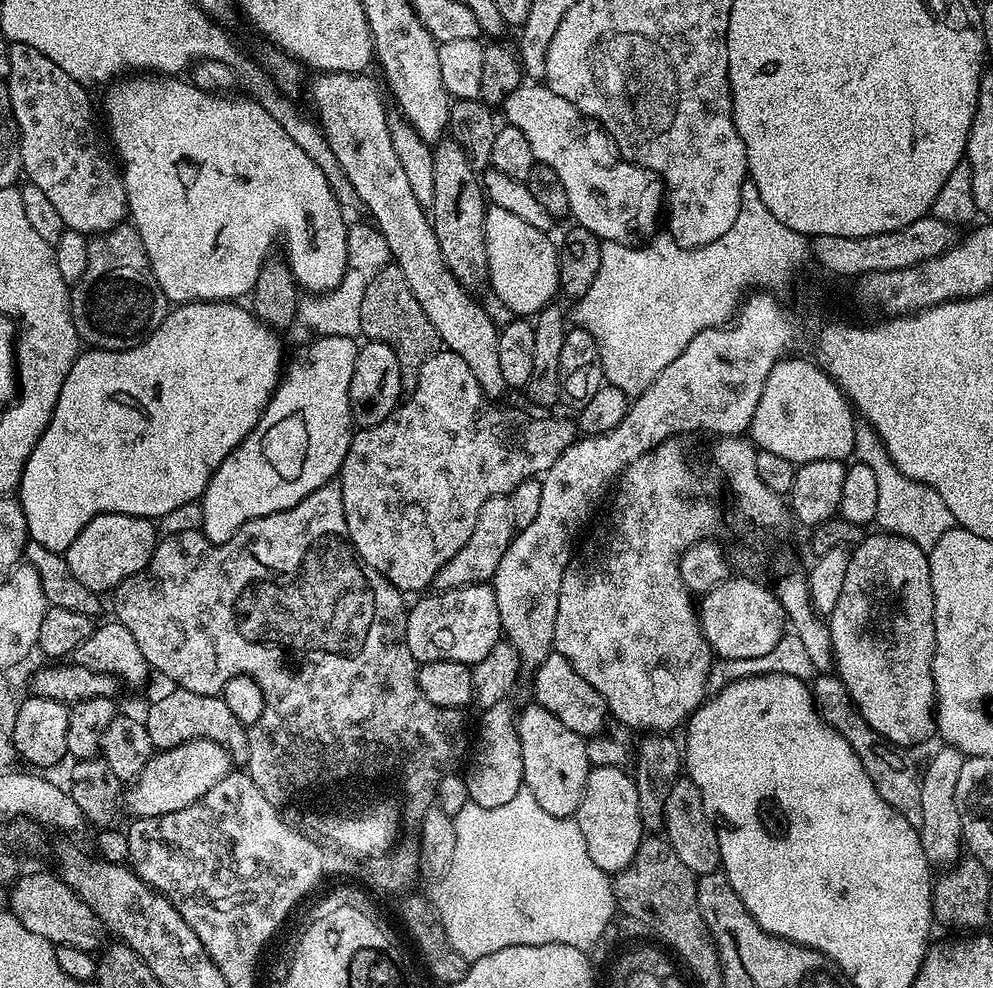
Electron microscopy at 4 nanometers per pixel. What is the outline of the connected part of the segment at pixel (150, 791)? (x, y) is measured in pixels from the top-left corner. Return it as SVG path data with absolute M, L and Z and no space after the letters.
M191 740L182 746L174 746L157 751L152 760L140 771L140 775L127 785L122 800L133 813L133 817L161 816L162 814L174 814L174 810L182 810L194 802L198 802L210 790L212 786L218 786L222 778L226 778L233 767L232 758L227 750L213 740Z

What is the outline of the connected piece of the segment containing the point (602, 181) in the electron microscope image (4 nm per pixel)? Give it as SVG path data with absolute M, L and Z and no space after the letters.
M524 82L505 98L502 111L505 116L503 119L518 130L522 130L526 142L530 142L530 150L534 154L536 163L550 166L550 170L554 170L554 174L562 178L562 187L566 190L568 199L568 211L577 225L590 230L590 233L596 235L602 242L618 242L629 246L657 235L656 219L659 216L661 219L662 205L666 200L663 180L655 176L650 169L640 168L637 164L619 162L620 164L612 164L609 168L599 164L592 157L591 150L580 141L580 136L576 133L578 113L574 105L566 102L566 98L554 94L554 90L550 90L543 82Z

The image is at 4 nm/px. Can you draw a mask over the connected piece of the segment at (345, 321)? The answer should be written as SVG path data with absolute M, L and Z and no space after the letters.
M371 223L355 224L348 229L348 269L342 282L334 290L323 294L312 294L299 301L296 318L299 327L309 328L316 336L350 336L361 335L360 311L362 310L362 294L366 294L366 286L390 263L386 238Z

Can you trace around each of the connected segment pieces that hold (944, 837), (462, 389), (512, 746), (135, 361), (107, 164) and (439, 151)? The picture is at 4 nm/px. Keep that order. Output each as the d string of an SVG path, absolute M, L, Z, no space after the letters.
M940 746L940 749L928 760L928 765L923 765L920 785L922 786L922 826L918 829L922 850L926 854L928 863L933 866L952 866L961 859L962 853L962 818L958 814L958 802L956 791L958 790L958 778L962 775L962 766L965 762L965 755L957 748L951 746Z
M436 350L426 358L418 374L416 388L407 393L406 399L385 420L378 422L378 426L353 431L350 450L346 450L346 458L338 473L342 486L342 506L346 514L348 539L352 541L356 555L361 556L370 566L374 566L374 570L378 570L378 574L385 576L399 592L423 593L427 589L424 587L435 581L438 570L442 570L442 566L446 566L446 562L450 562L450 558L454 558L454 554L458 554L458 550L462 550L462 546L470 542L470 534L474 534L474 526L478 526L482 506L486 506L490 498L507 496L514 490L514 486L518 486L518 482L526 482L550 470L550 466L554 466L554 462L558 462L561 454L578 439L578 424L575 419L567 420L564 416L556 416L553 420L531 420L520 408L496 407L500 406L494 406L493 401L485 396L482 386L478 386L477 380L474 379L470 366L466 366L466 362L458 358L458 354L447 350Z
M511 699L502 702L494 702L494 706L483 709L480 716L480 729L475 729L474 743L470 748L470 759L467 761L468 772L463 773L466 782L466 790L468 791L468 799L473 804L482 806L483 808L493 808L494 806L506 806L506 802L510 802L510 798L514 798L514 794L518 794L518 790L524 783L524 771L522 770L522 746L518 738L518 730L516 729L516 716L514 708L512 712Z
M195 300L189 304L177 304L138 346L117 352L105 348L81 351L70 366L70 374L66 374L66 382L62 382L54 414L42 438L38 438L34 450L30 450L30 458L26 458L26 466L22 470L18 499L26 514L29 540L38 542L38 546L46 546L46 550L62 554L96 516L113 512L145 516L147 520L155 521L156 516L168 516L187 504L195 505L203 497L206 486L218 466L248 437L250 430L254 430L254 426L262 418L274 390L280 385L282 365L286 360L286 352L284 356L283 350L280 349L280 340L276 337L279 335L256 319L247 307L244 309L239 308L240 306L239 303L226 300Z
M31 50L10 51L10 74L6 83L10 106L14 110L16 125L20 128L20 162L23 175L27 183L38 186L38 190L46 194L46 198L54 205L54 210L58 210L65 229L69 232L82 232L91 238L125 223L128 199L124 177L101 125L100 128L96 125L92 100L88 97L89 89L70 78L70 74L62 70L62 66L50 62L46 54Z
M444 138L432 148L434 158L434 202L430 209L432 229L438 238L438 246L442 250L442 258L446 266L454 274L454 278L463 288L477 290L488 284L488 259L486 258L486 203L484 185L477 169L473 168L470 158L459 142L451 138Z

